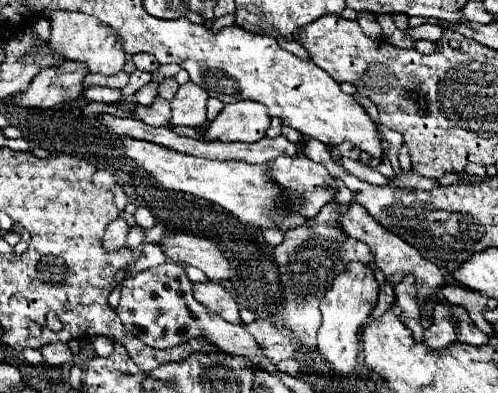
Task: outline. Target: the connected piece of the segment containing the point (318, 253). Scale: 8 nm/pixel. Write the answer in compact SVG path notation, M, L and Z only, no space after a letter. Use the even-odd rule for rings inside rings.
M340 180L336 182L338 182L336 202L326 204L310 222L310 226L298 226L294 230L286 230L284 240L274 248L274 258L278 264L278 272L282 280L282 294L284 294L286 304L282 306L282 314L270 316L268 320L256 320L246 326L246 332L252 332L254 340L258 342L258 346L262 348L266 356L266 362L270 364L278 364L280 360L292 358L304 346L316 346L316 330L320 328L320 322L322 322L318 304L324 292L330 288L330 282L352 260L372 262L370 248L364 242L348 238L338 226L338 220L336 220L340 218L338 214L344 214L348 210L348 204L354 196ZM278 320L292 320L294 324L292 322L280 324Z

